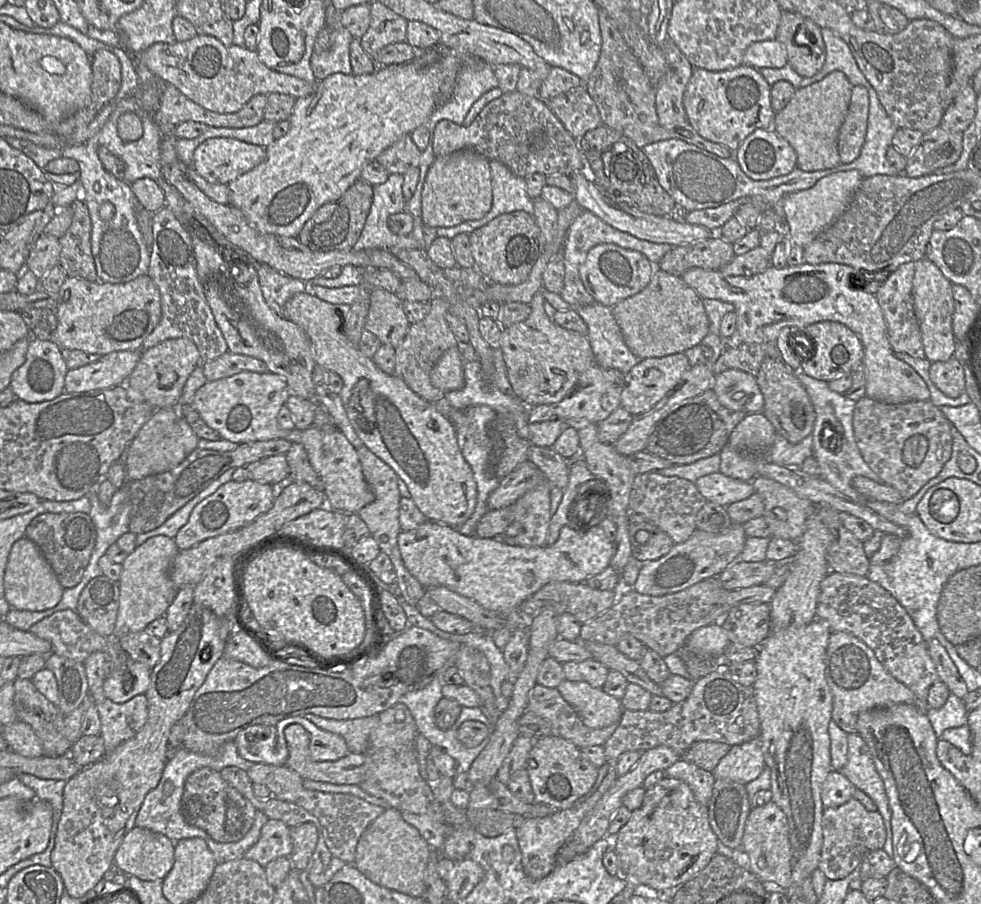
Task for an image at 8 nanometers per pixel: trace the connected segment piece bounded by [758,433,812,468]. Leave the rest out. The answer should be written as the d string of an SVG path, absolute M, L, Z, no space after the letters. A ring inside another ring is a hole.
M776 433L768 453L758 457L777 465L799 468L809 456L812 456L812 435L805 437L798 443L791 443Z

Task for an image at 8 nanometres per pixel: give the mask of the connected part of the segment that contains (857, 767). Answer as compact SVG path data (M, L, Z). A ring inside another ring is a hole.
M858 733L847 734L847 740L847 763L838 772L874 801L877 812L884 820L886 834L889 835L889 831L891 831L891 811L883 781L875 768L870 750Z

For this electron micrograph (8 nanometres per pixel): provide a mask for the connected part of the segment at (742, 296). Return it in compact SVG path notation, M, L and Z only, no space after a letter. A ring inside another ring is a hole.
M804 263L801 265L786 266L784 268L778 269L771 265L765 271L753 276L727 276L718 270L705 270L702 268L692 268L685 271L680 277L688 286L694 289L702 299L717 299L724 302L728 302L734 306L734 311L737 314L737 327L736 327L735 338L738 342L775 343L780 330L784 327L805 327L809 324L821 322L821 321L839 322L847 326L854 333L856 333L862 342L863 350L864 350L863 364L866 370L866 396L888 404L900 404L900 403L905 403L909 401L929 400L930 392L925 381L921 378L921 376L919 376L919 374L911 366L909 366L902 360L899 360L895 356L895 352L892 350L888 341L888 337L886 335L886 324L884 321L882 310L876 299L876 296L871 293L865 292L860 288L860 286L863 286L862 273L860 274L856 272L856 270L853 269L851 266L839 264L839 263L820 263L815 265Z

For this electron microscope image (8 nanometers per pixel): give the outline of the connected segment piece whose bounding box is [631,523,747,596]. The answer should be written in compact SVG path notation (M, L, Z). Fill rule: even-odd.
M733 523L720 534L696 529L685 542L675 544L666 555L643 565L631 588L638 593L651 596L682 591L706 578L717 576L732 565L742 552L746 539L743 524L739 523Z

